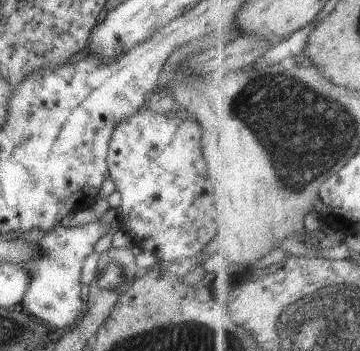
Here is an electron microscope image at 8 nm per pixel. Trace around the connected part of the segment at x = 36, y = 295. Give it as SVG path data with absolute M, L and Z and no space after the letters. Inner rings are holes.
M98 221L72 227L65 227L57 222L37 235L33 242L38 245L39 254L21 266L30 277L21 300L25 311L53 328L65 328L67 325L72 327L85 308L79 296L79 289L82 287L79 282L82 262L88 260L89 254L93 252L93 245L107 230L108 226L99 224Z

